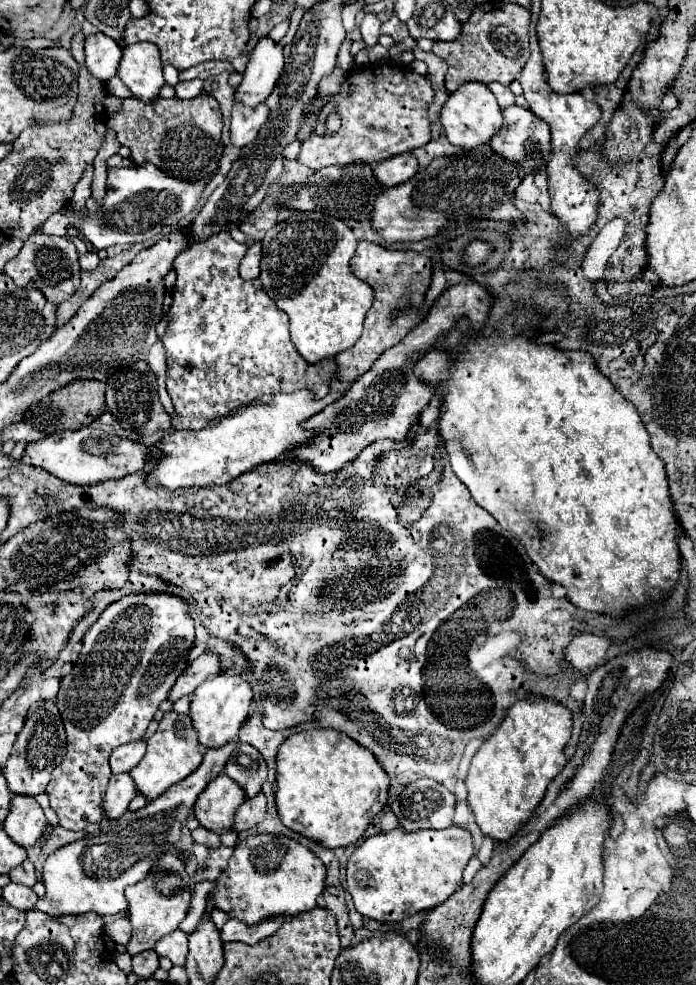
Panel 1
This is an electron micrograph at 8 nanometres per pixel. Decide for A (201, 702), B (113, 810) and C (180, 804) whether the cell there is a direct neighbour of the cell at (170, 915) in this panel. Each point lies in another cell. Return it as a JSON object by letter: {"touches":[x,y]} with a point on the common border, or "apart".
{"A":"apart","B":"apart","C":{"touches":[142,878]}}

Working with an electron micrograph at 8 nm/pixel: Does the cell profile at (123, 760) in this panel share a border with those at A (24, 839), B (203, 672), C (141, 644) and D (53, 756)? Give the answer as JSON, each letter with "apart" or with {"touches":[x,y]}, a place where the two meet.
{"A":"apart","B":"apart","C":{"touches":[118,746]},"D":"apart"}

